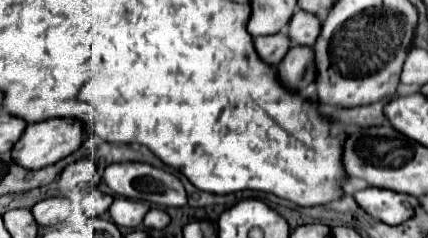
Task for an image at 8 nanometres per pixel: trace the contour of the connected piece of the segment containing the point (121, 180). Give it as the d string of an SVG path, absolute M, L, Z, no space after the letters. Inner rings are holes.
M125 161L125 163L113 163L103 171L105 183L119 195L129 199L139 199L147 203L155 203L161 207L183 207L187 205L187 193L183 183L169 171L163 171L159 167L153 167L149 163L139 161Z

